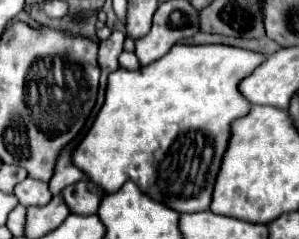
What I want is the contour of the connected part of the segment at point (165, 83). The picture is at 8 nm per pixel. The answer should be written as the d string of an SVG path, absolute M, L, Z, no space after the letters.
M174 45L164 57L156 59L150 65L140 67L138 71L128 71L128 69L118 69L108 77L108 91L106 91L106 101L96 117L96 121L92 123L92 127L88 129L88 133L84 135L84 139L74 147L72 151L72 163L86 175L86 179L90 179L92 183L96 183L102 191L106 191L106 195L118 191L128 179L134 181L142 193L150 195L154 201L164 203L166 207L178 211L178 213L196 213L196 211L206 211L210 207L212 201L212 189L214 189L214 181L216 181L216 173L220 169L220 161L222 161L222 153L228 145L228 137L230 137L230 123L242 115L248 113L250 103L238 93L238 83L240 79L244 79L246 75L250 75L266 57L254 51L246 51L246 49L238 49L238 47L228 47L228 45Z

